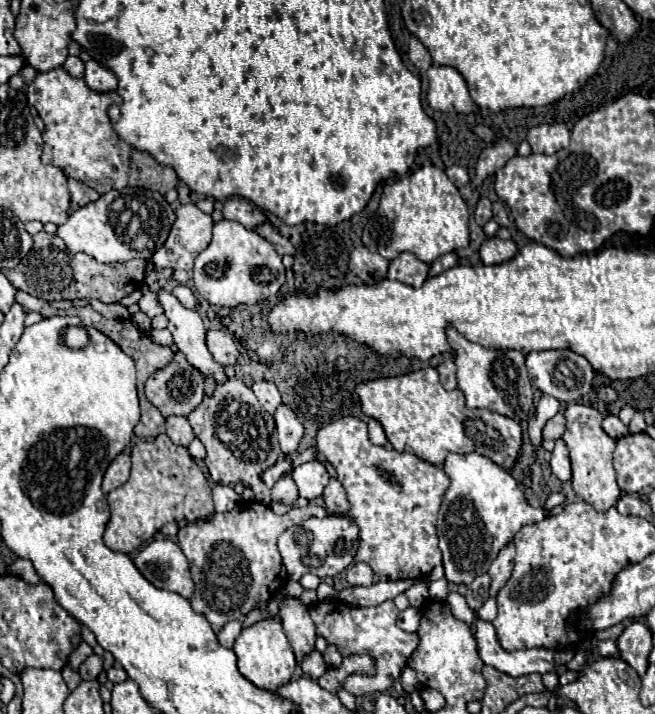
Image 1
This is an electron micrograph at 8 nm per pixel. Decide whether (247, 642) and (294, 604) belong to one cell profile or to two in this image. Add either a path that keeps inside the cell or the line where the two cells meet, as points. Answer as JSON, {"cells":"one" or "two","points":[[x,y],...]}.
{"cells":"two","points":[[277,618],[282,623],[286,637],[296,656],[297,663]]}

